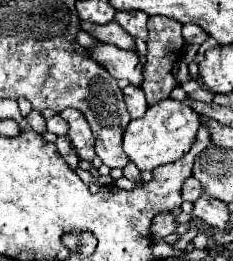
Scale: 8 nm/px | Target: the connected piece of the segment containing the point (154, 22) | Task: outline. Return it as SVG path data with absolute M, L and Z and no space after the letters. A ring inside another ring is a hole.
M151 16L147 22L149 28L149 38L147 38L147 64L143 66L143 84L141 90L147 96L147 104L153 106L165 98L169 98L171 90L177 86L173 74L171 74L171 66L175 60L179 60L181 56L181 48L183 48L183 36L181 36L181 24L175 22L173 18L167 16Z

